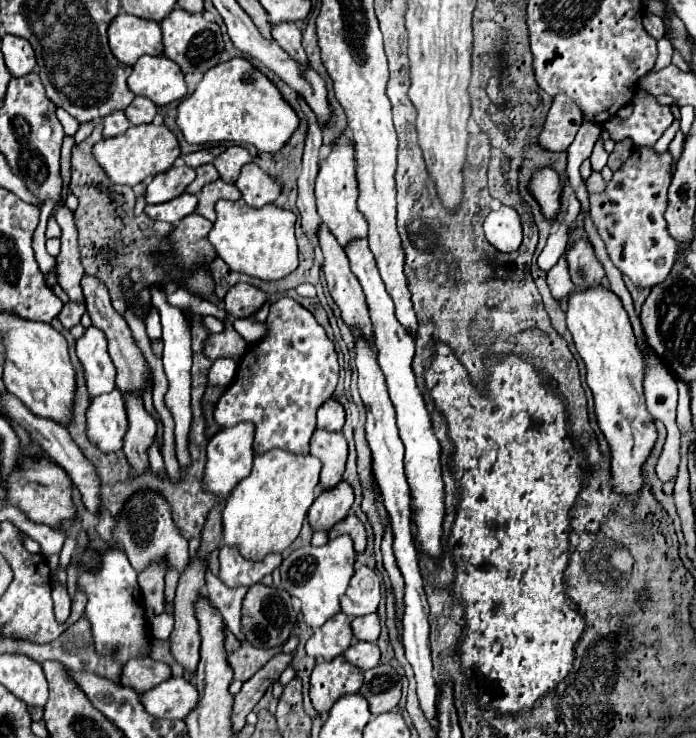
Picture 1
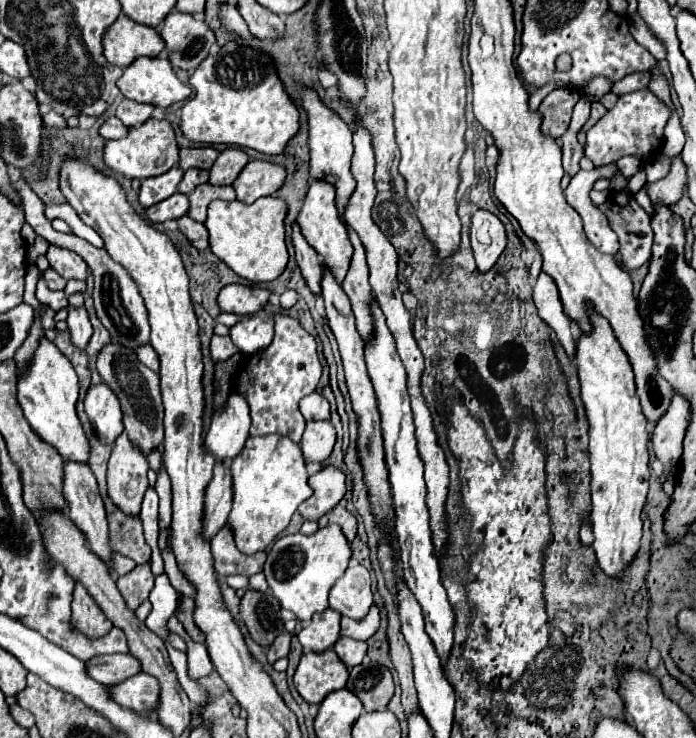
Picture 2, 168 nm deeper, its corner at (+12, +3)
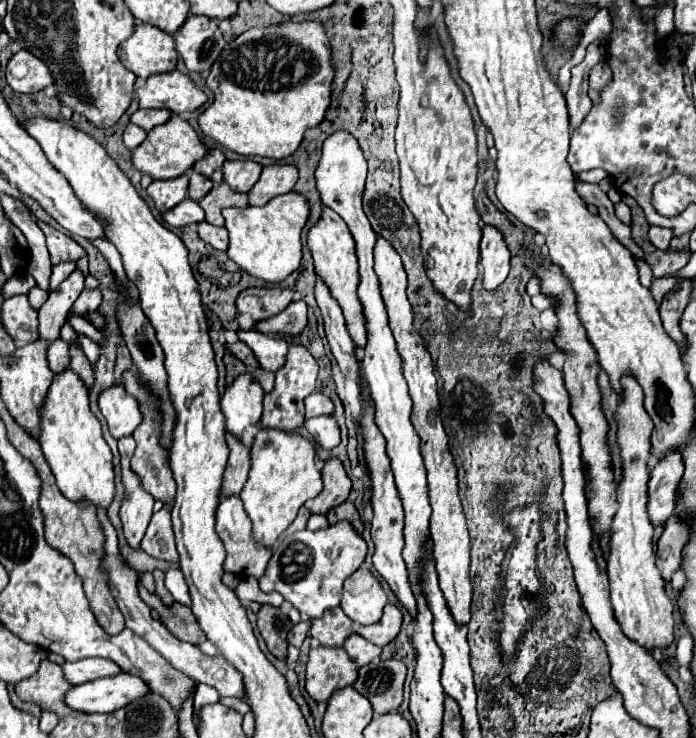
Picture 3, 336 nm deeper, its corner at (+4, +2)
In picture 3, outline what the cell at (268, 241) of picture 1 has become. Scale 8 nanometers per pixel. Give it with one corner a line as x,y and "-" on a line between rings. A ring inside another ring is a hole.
286,193
270,199
264,207
224,209
226,229
230,233
228,257
248,275
266,283
280,283
298,269
302,259
300,233
308,219
308,205
300,193

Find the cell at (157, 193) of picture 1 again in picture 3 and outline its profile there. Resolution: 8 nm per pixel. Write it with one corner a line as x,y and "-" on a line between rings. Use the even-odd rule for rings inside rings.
180,175
176,179
168,179
168,181
152,181
150,187
146,189
146,193
154,201
156,209
160,213
164,213
186,199
188,175

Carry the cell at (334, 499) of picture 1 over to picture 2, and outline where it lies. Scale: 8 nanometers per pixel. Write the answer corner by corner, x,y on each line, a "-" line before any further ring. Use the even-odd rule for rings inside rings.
324,466
318,474
310,476
308,482
314,494
298,506
298,512
306,520
318,520
326,512
330,512
346,494
344,474
334,466

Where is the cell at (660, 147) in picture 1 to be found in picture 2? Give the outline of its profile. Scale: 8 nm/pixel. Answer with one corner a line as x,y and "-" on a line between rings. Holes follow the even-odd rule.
625,156
616,162
620,171
625,178
629,179
635,173
639,172
640,170
644,169
644,165
639,158
634,156

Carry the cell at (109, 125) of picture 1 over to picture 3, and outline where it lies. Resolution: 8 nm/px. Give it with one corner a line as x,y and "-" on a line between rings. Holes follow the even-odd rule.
128,123
128,125
126,125
124,145
126,145
128,149
138,147
138,145
144,141
144,137
146,137
146,131
144,131
142,127
138,127
138,125
134,125
134,123

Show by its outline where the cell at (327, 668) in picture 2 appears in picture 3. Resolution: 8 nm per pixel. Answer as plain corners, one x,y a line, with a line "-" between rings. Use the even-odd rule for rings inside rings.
316,647
310,651
306,667
306,691
312,699
328,701
334,691
352,685
356,677
358,667
350,661
348,653
342,647

